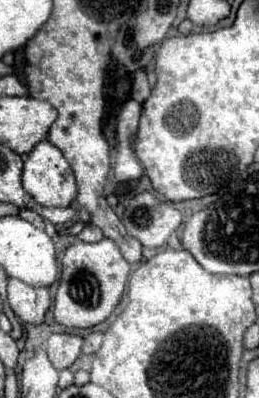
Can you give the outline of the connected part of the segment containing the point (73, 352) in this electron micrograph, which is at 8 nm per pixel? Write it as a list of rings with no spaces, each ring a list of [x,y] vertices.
[[[56,333],[48,339],[48,357],[50,357],[50,363],[62,371],[62,369],[68,369],[76,357],[80,355],[80,347],[82,347],[82,339],[76,337],[76,335],[68,335],[68,333]]]

